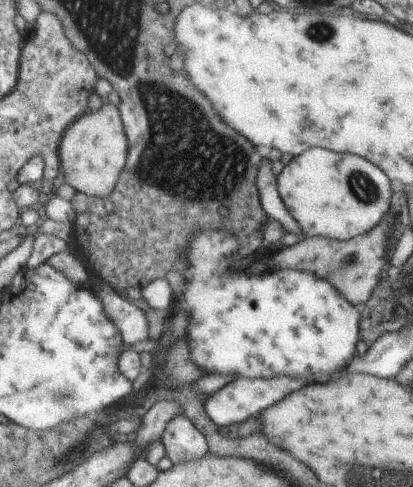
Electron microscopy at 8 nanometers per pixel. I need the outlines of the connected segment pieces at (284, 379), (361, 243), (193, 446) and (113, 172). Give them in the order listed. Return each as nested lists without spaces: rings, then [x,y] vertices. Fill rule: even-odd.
[[[279,376],[279,378],[255,378],[255,380],[236,380],[231,381],[223,386],[220,390],[211,394],[202,402],[209,414],[209,418],[217,424],[217,426],[229,426],[231,424],[240,424],[241,422],[256,416],[269,408],[281,402],[285,396],[305,388],[307,384],[311,384],[313,380],[303,380],[303,378],[289,378],[289,376]]]
[[[383,220],[369,232],[355,236],[351,240],[337,240],[337,238],[303,238],[300,243],[287,247],[274,258],[269,270],[285,270],[285,268],[297,268],[313,272],[317,276],[323,276],[331,280],[335,286],[355,306],[363,306],[371,295],[373,288],[382,274],[391,252],[388,248],[388,236],[393,230],[393,224]]]
[[[185,413],[175,415],[167,422],[161,440],[173,465],[201,460],[210,453],[206,435]]]
[[[110,102],[95,111],[88,111],[75,120],[67,129],[59,150],[65,182],[75,191],[83,192],[97,200],[109,196],[115,190],[127,166],[129,154],[130,141],[125,132],[120,108]]]

